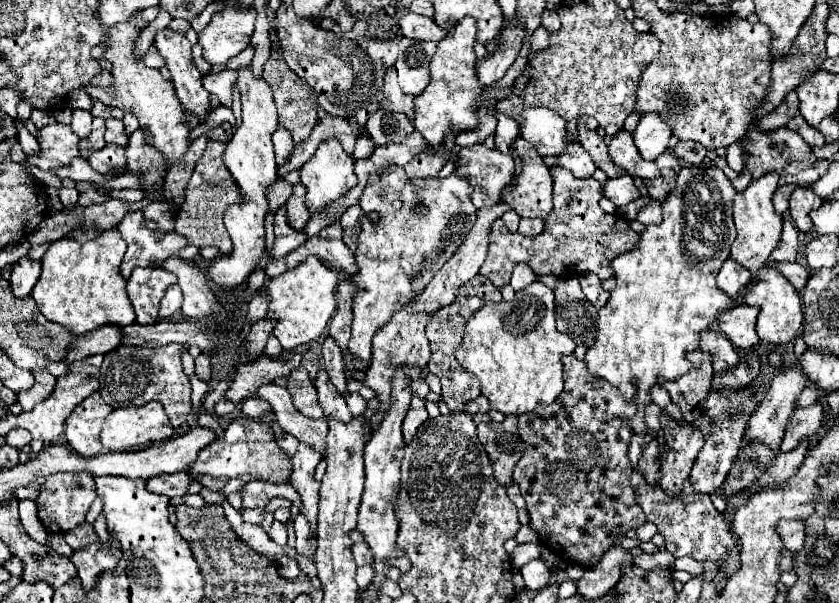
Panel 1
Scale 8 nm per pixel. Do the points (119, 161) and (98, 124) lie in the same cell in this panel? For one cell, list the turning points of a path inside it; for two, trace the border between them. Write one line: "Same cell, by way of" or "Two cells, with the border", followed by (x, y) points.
Two cells, with the border (87, 159), (89, 156), (89, 151), (99, 150), (101, 149), (101, 147), (104, 147), (107, 143)

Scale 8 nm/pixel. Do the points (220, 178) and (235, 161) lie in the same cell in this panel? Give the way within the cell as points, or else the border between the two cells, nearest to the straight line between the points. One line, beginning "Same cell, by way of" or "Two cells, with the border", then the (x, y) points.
Two cells, with the border (228, 232), (224, 224), (224, 214), (226, 214), (230, 206), (240, 203), (241, 194), (240, 187), (223, 161), (226, 144)

